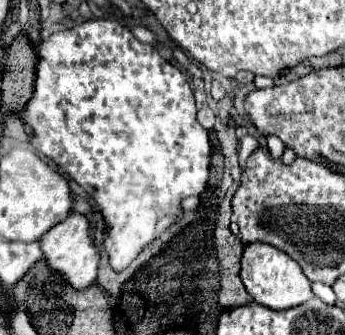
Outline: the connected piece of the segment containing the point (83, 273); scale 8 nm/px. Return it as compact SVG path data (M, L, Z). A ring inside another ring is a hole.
M70 213L70 217L66 221L58 223L56 227L52 227L40 239L40 243L42 243L42 251L44 251L48 265L52 269L56 269L58 273L62 273L74 289L88 287L96 281L96 273L98 273L98 265L100 265L100 251L98 251L94 239L90 237L90 223L86 217Z

